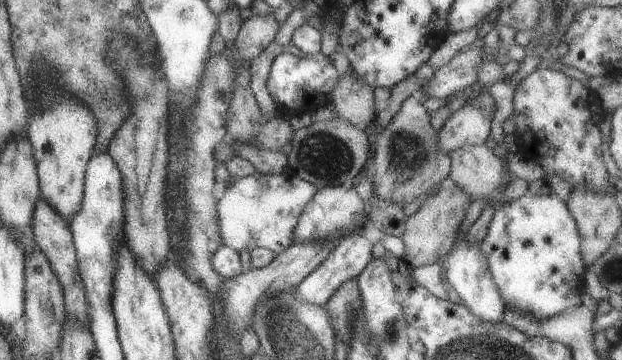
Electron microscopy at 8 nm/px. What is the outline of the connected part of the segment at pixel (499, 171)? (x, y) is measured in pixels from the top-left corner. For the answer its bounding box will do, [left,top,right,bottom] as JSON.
[448,144,511,203]

